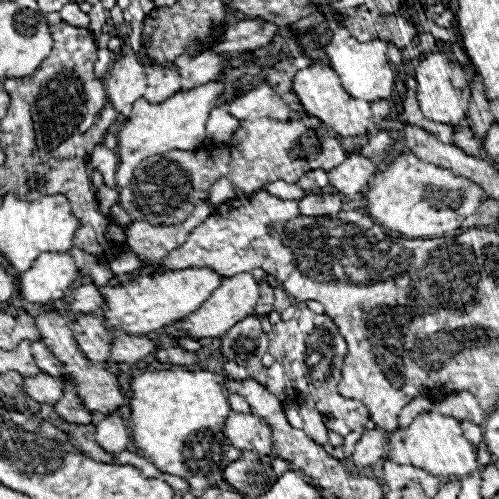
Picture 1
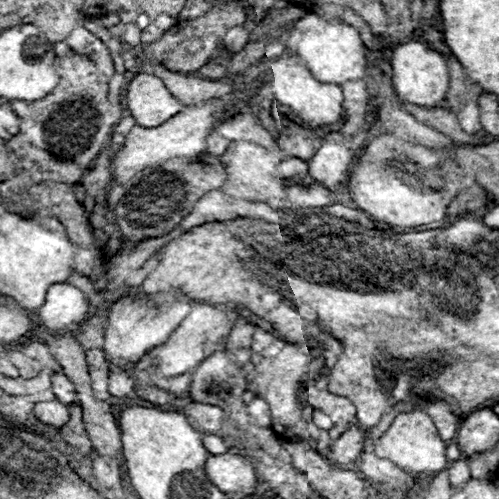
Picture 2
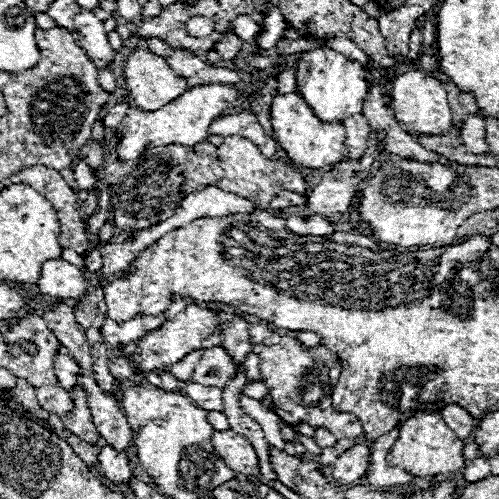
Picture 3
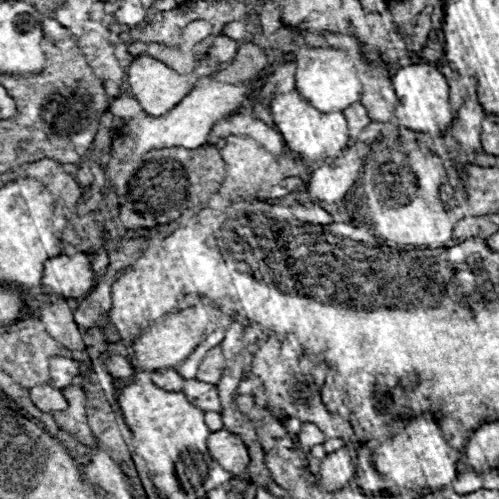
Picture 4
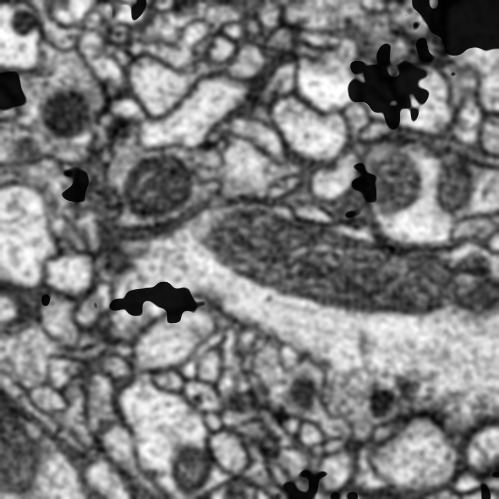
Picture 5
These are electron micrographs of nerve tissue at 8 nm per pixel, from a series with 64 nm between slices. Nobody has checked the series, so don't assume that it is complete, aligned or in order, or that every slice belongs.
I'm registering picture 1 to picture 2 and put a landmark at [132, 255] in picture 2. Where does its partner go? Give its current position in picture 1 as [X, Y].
[143, 237]

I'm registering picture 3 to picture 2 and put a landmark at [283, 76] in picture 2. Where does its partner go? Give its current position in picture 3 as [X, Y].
[288, 111]

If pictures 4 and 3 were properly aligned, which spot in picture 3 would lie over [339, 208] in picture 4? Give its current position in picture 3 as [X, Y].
[343, 219]

